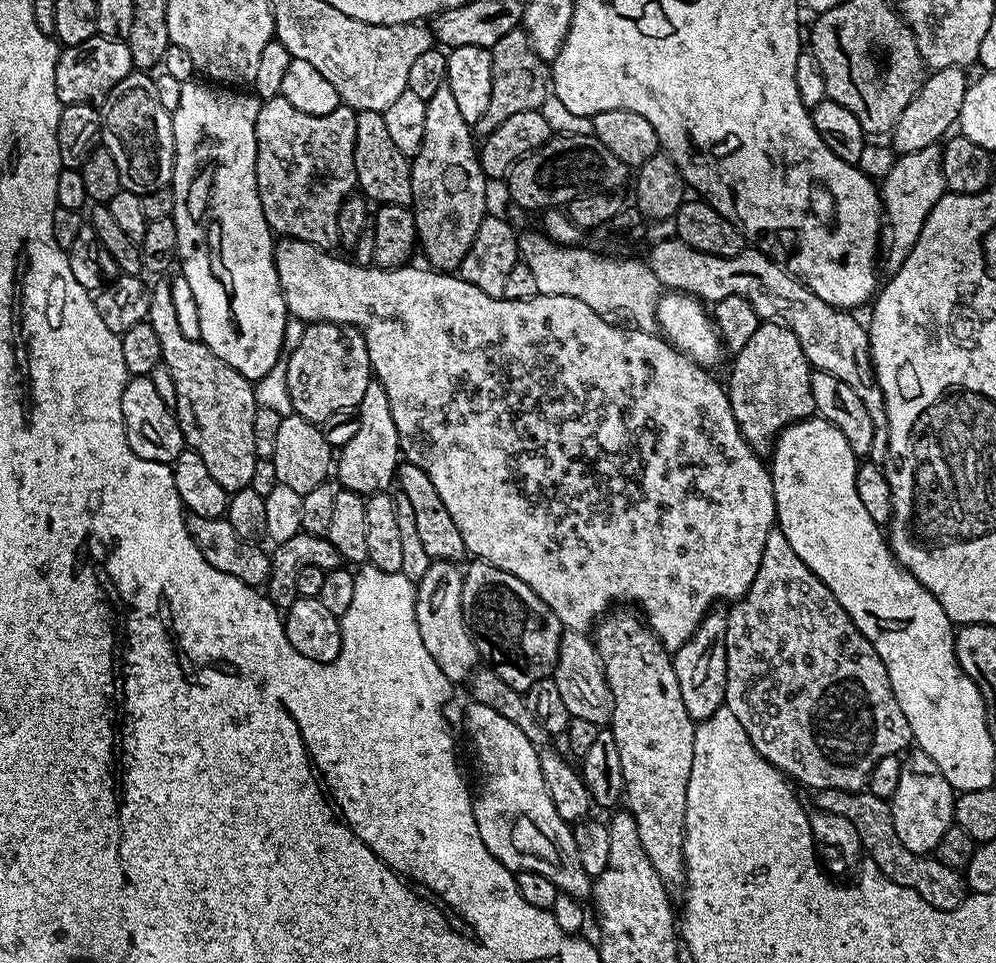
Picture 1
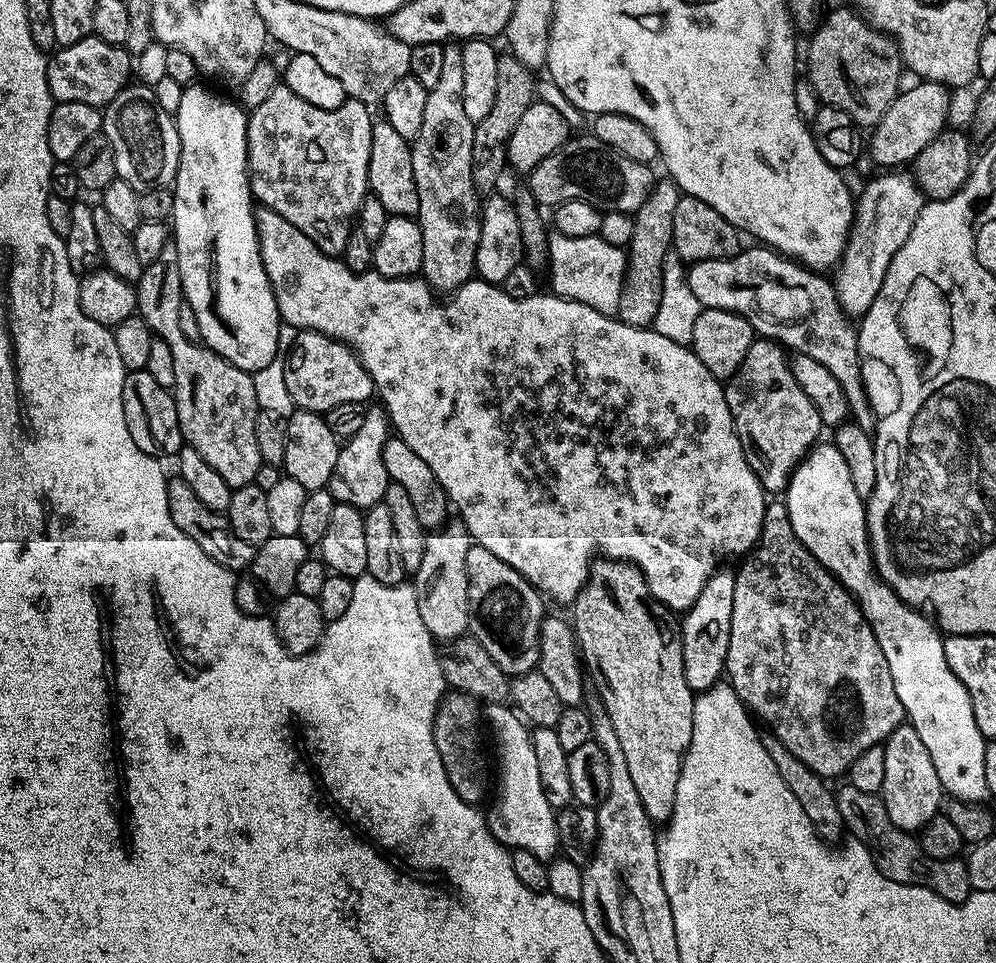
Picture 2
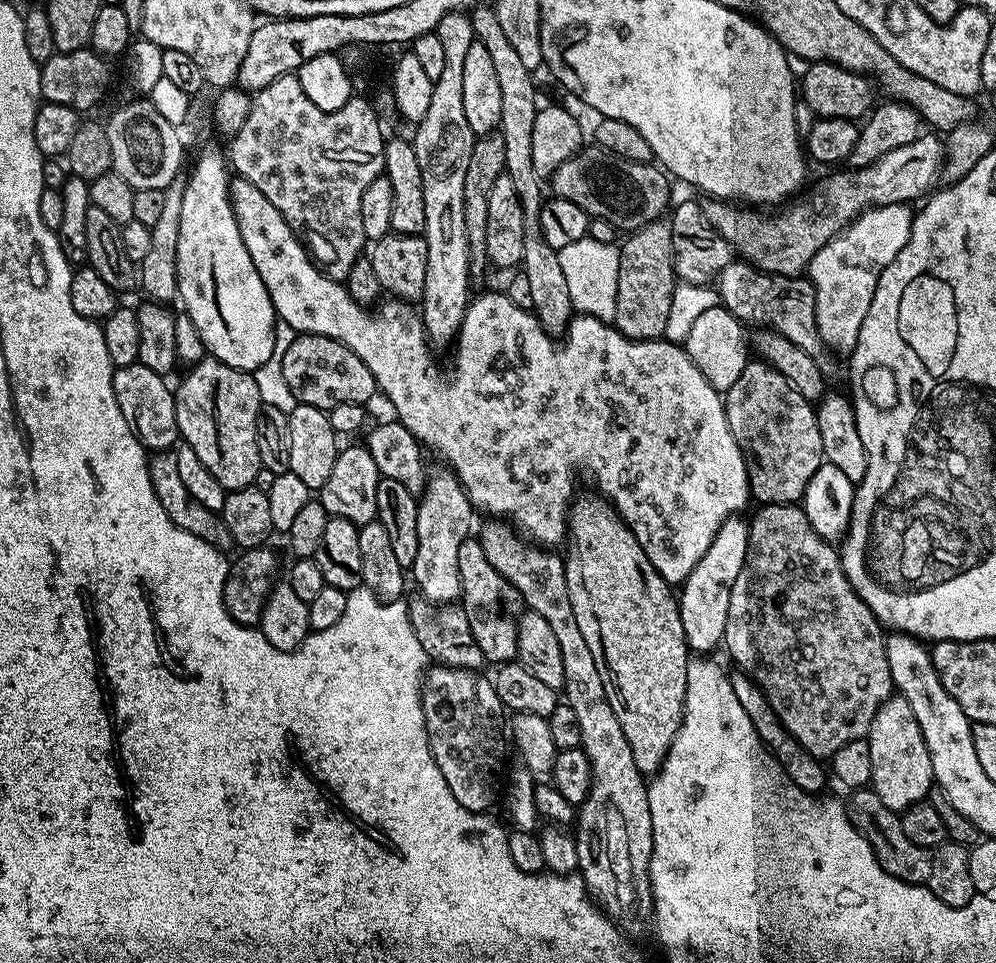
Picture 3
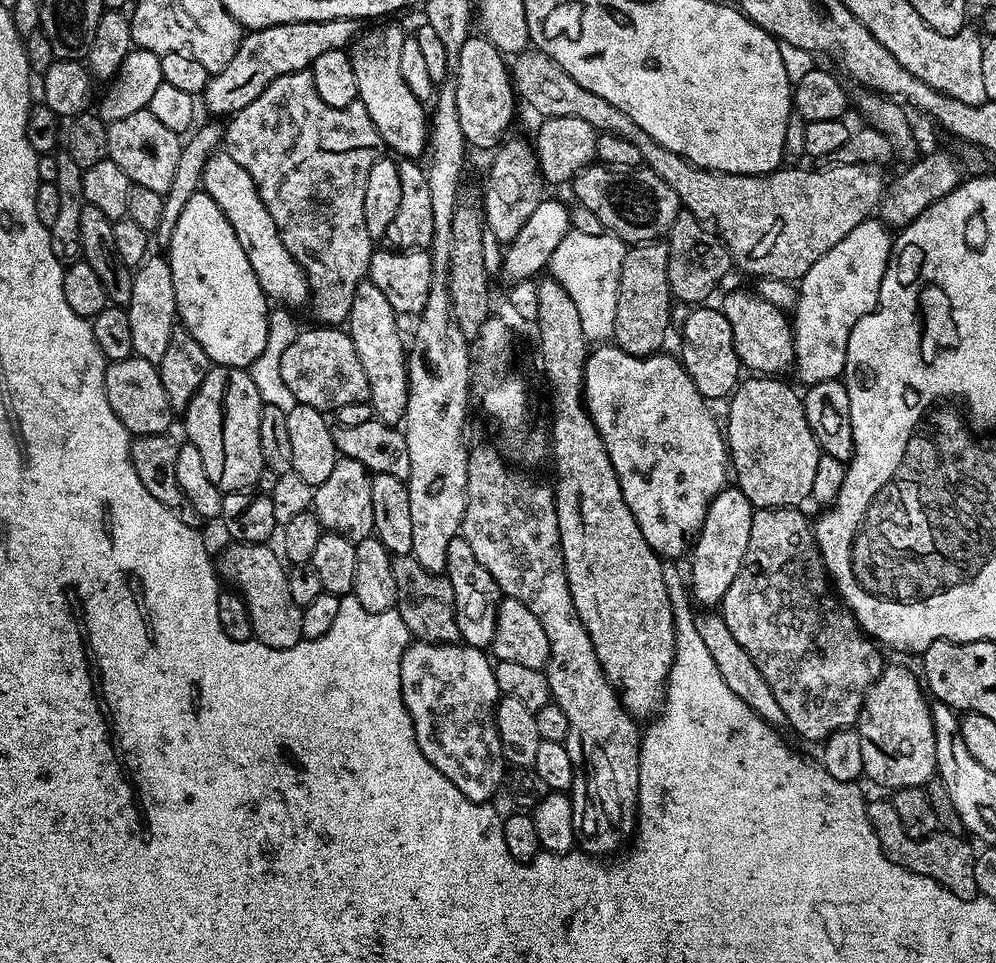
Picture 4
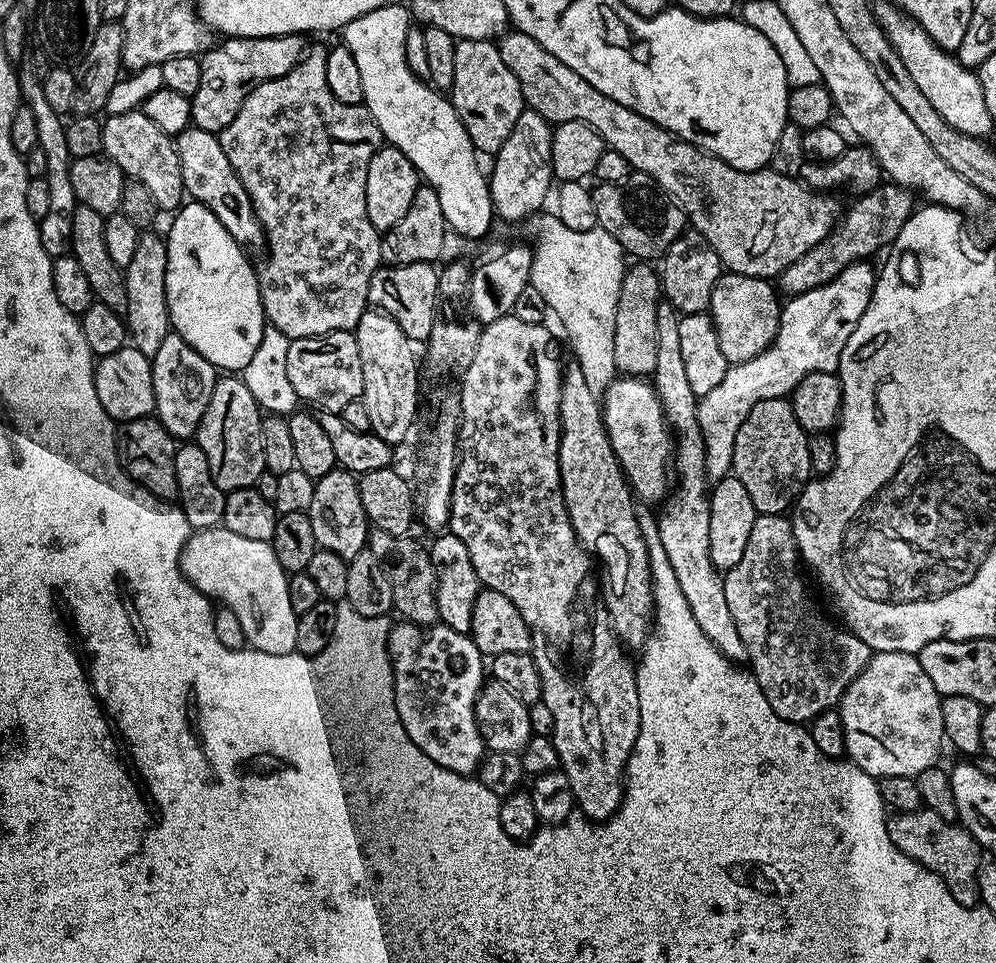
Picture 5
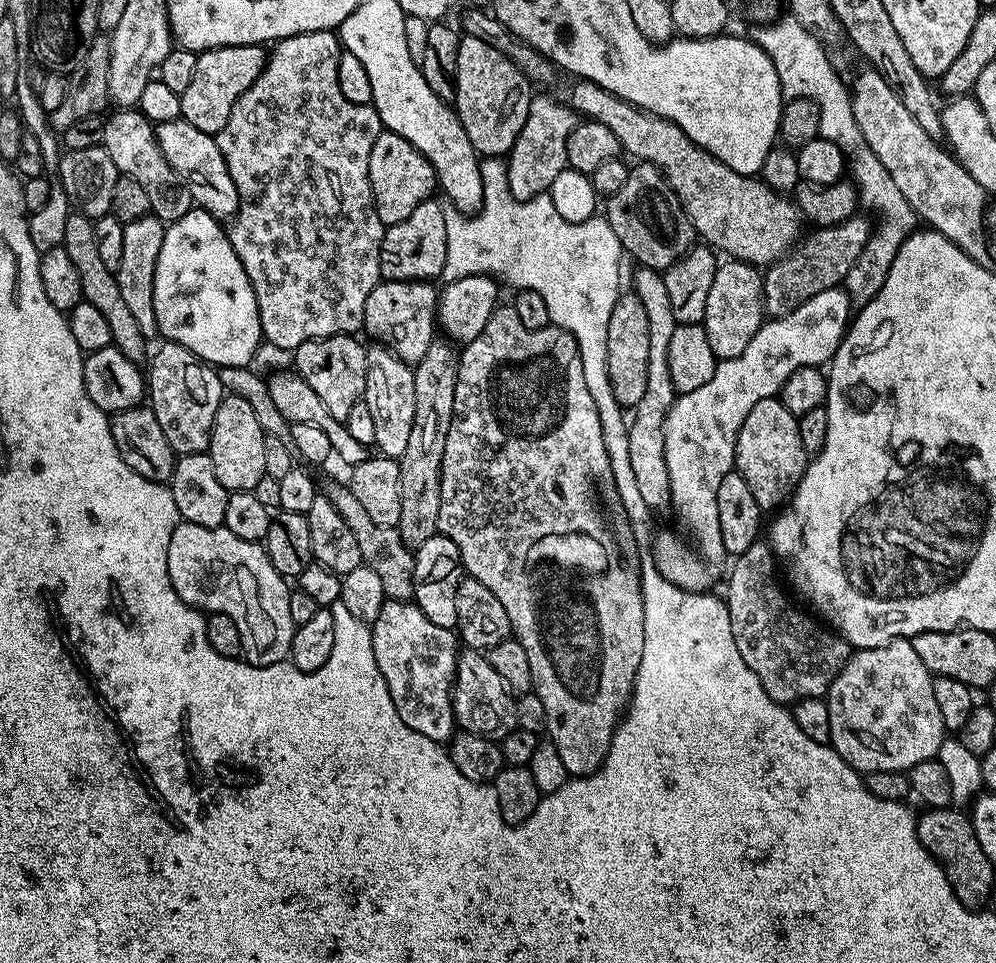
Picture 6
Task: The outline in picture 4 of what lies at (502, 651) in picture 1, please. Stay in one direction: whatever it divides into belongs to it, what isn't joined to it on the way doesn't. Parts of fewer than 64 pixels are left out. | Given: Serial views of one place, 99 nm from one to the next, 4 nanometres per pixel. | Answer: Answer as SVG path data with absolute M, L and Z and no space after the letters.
M455 536L450 542L450 547L446 549L446 566L443 575L447 576L450 586L454 586L454 606L456 607L456 621L460 631L460 640L469 644L471 648L487 649L492 643L492 635L496 629L496 611L502 599L500 587L490 578L490 570L474 558L474 550L470 550L470 542L466 542L464 537Z

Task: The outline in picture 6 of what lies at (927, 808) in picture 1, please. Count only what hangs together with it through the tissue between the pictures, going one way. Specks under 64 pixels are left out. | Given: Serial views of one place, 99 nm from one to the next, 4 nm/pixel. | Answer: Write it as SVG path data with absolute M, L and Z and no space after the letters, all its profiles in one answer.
M911 639L891 640L877 648L861 648L853 651L846 663L840 667L840 672L832 679L832 685L828 687L826 699L830 712L830 734L828 735L830 746L850 767L855 768L861 774L877 772L878 770L907 773L909 768L918 766L918 762L933 759L937 755L936 751L939 748L941 751L946 744L946 729L942 722L942 714L938 714L938 702L934 702L934 694L932 693L933 679L932 673L926 670L926 666L922 666L922 658L918 658L918 654L914 654Z

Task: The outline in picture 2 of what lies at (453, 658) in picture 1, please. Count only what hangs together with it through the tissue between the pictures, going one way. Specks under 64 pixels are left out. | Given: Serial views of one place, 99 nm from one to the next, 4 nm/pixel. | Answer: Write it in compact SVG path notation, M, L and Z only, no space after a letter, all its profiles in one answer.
M459 522L445 523L425 535L422 566L418 566L414 574L414 587L418 614L422 614L422 622L426 622L426 630L437 642L451 642L468 632L466 550L470 550L473 543L466 526Z

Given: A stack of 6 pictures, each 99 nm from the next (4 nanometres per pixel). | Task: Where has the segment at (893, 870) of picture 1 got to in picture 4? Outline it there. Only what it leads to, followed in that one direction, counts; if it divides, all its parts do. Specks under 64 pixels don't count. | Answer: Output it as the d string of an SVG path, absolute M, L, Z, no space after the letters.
M869 799L867 806L870 826L874 826L874 834L878 834L878 842L890 862L902 866L907 872L922 874L925 878L938 882L940 887L950 890L958 898L962 898L963 900L976 899L978 893L976 883L974 882L974 862L976 861L977 853L975 851L972 852L972 848L967 844L967 839L964 836L955 836L949 832L937 830L931 836L924 836L920 840L918 838L910 838L910 834L906 834L906 830L902 826L898 814L894 814L894 806L892 805L891 799Z

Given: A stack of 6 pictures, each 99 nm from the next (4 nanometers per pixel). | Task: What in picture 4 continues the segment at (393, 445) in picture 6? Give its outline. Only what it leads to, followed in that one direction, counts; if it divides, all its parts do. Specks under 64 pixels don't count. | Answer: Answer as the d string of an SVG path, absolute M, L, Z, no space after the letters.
M363 279L354 294L350 314L346 321L348 337L358 350L358 359L362 361L362 370L366 370L368 400L372 405L375 419L384 424L399 425L406 414L408 401L408 357L406 340L400 337L400 324L394 306L378 286L370 279Z

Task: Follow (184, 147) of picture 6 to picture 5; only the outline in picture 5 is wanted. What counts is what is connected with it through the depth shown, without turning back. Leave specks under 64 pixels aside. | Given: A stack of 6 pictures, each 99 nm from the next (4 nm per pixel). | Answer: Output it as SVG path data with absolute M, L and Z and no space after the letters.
M189 126L175 137L175 141L185 193L195 203L205 204L241 246L252 249L260 244L261 247L265 243L264 231L254 214L254 206L246 194L246 186L242 186L238 174L234 174L234 166L230 166L230 158L226 158L226 150L222 150L219 135Z

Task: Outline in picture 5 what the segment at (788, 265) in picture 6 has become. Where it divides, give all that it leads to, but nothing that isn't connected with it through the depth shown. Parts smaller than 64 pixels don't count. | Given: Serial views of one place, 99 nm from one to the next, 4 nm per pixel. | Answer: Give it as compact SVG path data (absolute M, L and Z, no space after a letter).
M882 182L865 196L855 197L852 209L845 211L836 221L836 227L825 240L818 242L814 250L802 254L798 262L786 266L778 277L778 288L785 297L791 298L806 290L814 290L830 282L846 266L867 261L875 252L883 253L898 238L902 226L912 217L917 207L917 197L902 185Z

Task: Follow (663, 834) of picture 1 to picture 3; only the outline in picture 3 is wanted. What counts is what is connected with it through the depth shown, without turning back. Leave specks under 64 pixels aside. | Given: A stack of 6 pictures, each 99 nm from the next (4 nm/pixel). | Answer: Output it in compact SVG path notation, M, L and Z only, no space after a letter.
M599 494L577 495L573 499L568 509L567 548L568 553L563 553L562 559L574 622L578 622L578 630L582 630L586 646L590 646L610 710L614 710L614 718L618 718L618 726L622 726L622 734L626 734L626 742L630 742L634 766L638 766L642 774L655 774L660 771L684 717L690 649L682 630L677 597L658 570L654 570L642 546L638 546L635 534L624 525L616 509Z

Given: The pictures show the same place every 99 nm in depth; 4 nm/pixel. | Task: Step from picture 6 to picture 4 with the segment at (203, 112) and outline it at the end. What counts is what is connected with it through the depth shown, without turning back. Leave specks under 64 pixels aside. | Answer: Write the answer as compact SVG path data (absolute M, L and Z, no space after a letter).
M346 18L303 20L300 24L275 24L269 28L249 31L241 39L234 58L226 62L221 72L209 75L202 101L212 111L213 117L231 118L250 106L250 102L254 102L254 98L258 98L258 94L262 94L262 90L270 86L270 82L286 74L311 69L318 54L326 54L326 50L345 50L355 41L357 35L357 21Z

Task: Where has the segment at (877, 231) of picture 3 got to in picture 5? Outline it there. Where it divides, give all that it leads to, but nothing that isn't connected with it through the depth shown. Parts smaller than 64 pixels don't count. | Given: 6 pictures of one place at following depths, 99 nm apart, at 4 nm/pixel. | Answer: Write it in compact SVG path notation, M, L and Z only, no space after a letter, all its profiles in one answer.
M861 262L846 266L830 282L814 290L791 297L781 307L780 325L772 347L762 350L750 362L733 364L726 370L726 378L714 386L710 394L699 397L696 405L698 426L702 426L704 439L704 469L709 481L715 482L732 472L734 438L750 410L763 400L787 397L806 378L815 372L836 372L840 366L842 350L858 326L858 318L866 314L878 275L871 263Z

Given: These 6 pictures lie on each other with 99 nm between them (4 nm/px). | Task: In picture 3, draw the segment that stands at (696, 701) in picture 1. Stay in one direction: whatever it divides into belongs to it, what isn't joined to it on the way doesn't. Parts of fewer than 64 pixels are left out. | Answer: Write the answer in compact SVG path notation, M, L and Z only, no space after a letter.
M743 515L728 516L718 534L714 534L710 550L698 558L698 566L694 566L679 589L682 630L693 653L712 654L716 647L719 649L723 645L726 618L730 614L730 590L734 590L734 582L738 582L738 574L742 574L748 553L748 525L749 521Z

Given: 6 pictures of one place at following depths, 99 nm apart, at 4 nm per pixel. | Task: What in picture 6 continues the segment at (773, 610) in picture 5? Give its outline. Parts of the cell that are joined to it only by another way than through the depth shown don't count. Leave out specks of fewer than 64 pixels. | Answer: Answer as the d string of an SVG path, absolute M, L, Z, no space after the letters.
M763 542L752 544L750 550L731 561L726 576L726 603L742 664L758 674L766 694L770 694L776 704L791 706L798 700L827 697L832 679L848 660L850 645L815 615L804 613L788 601L776 581L776 568L778 561L771 547Z

